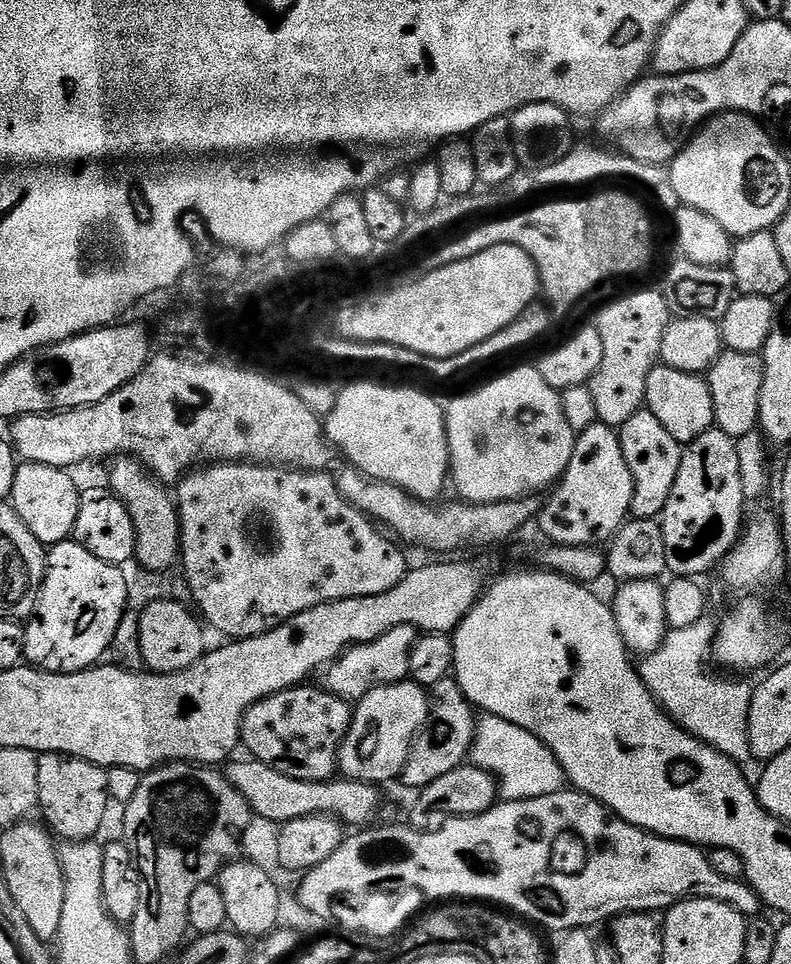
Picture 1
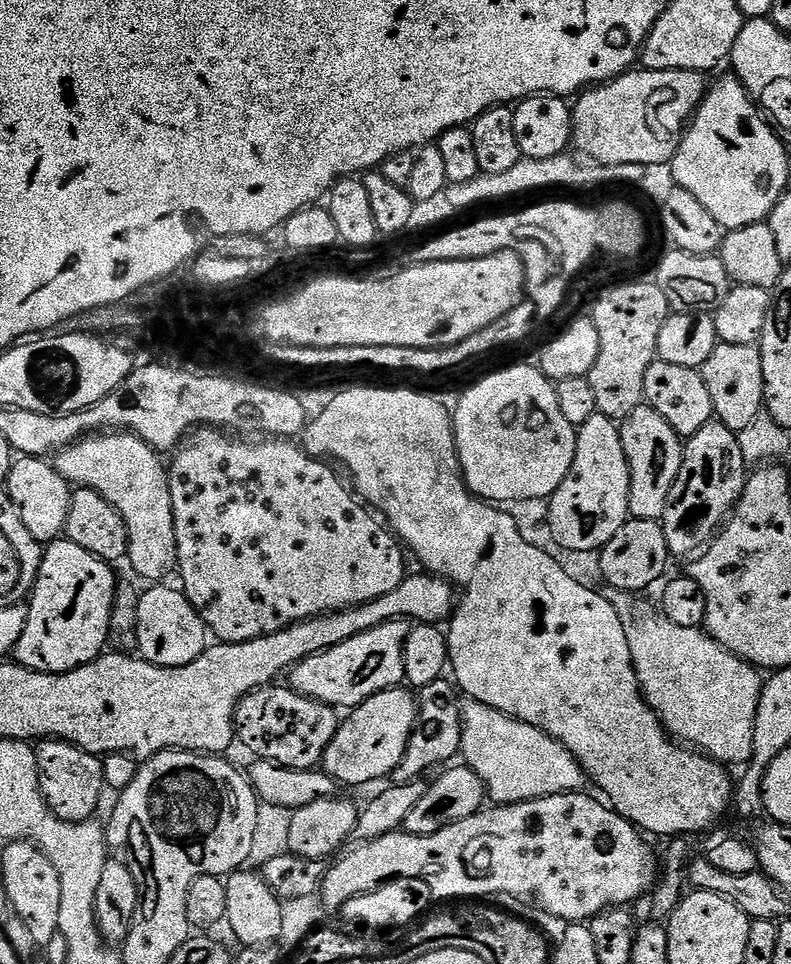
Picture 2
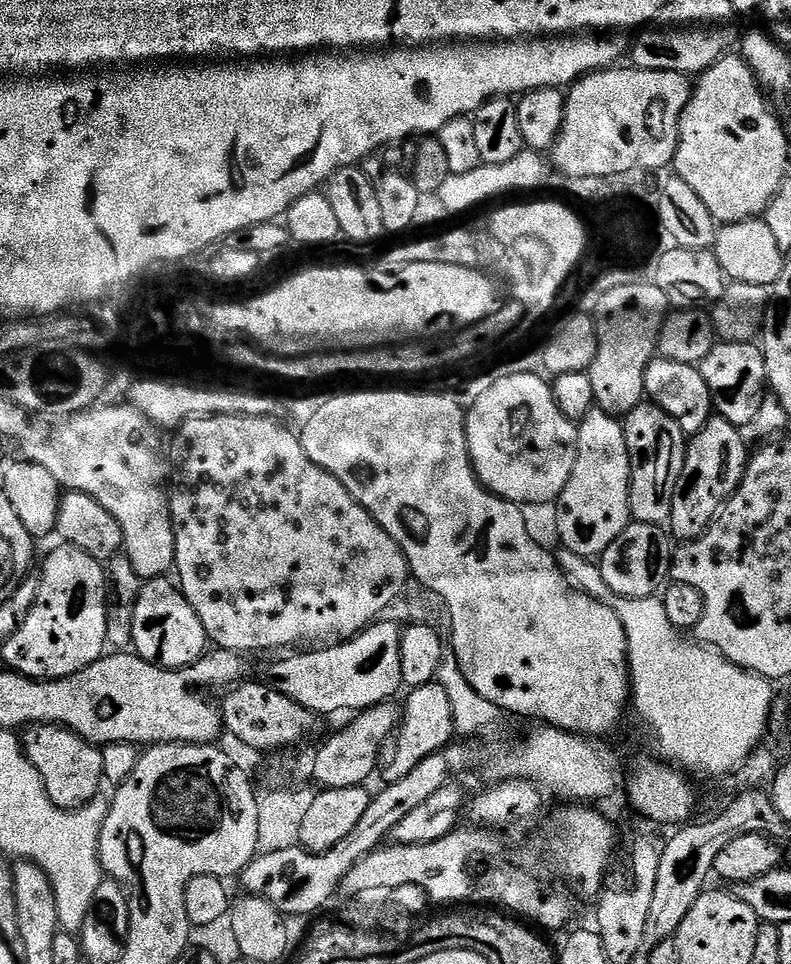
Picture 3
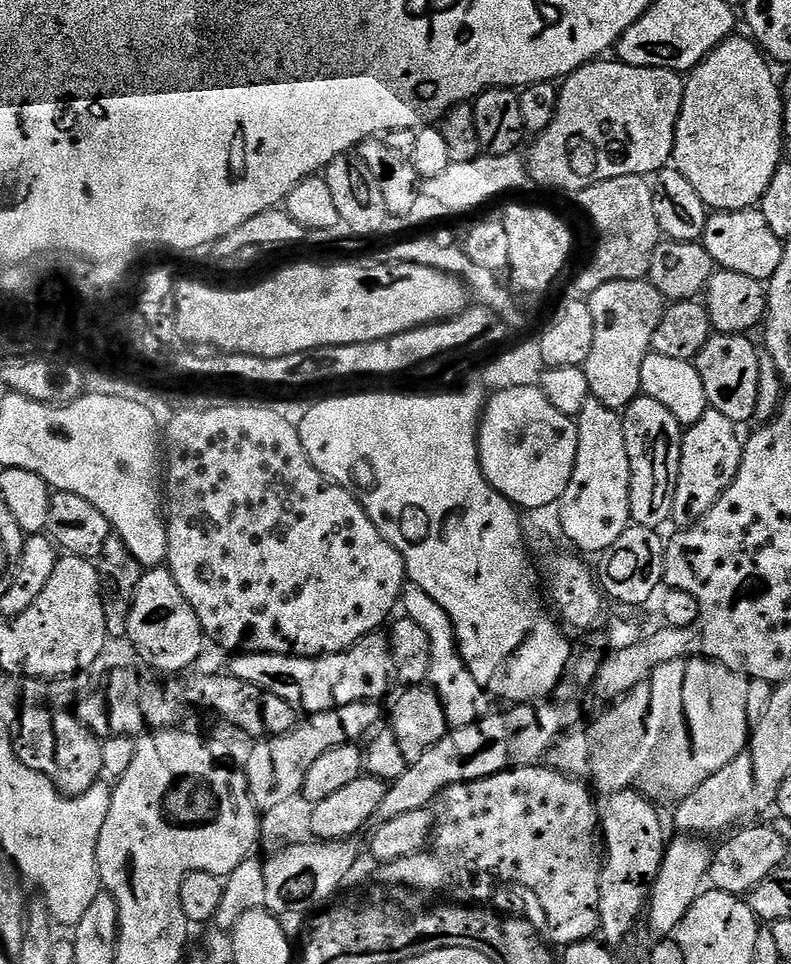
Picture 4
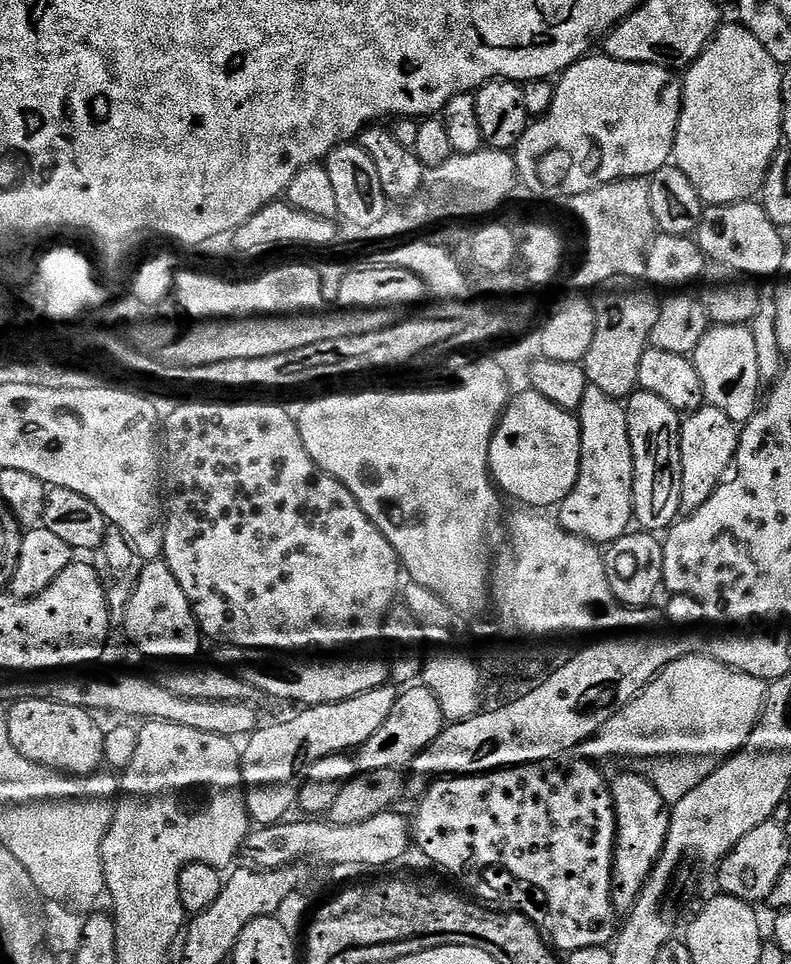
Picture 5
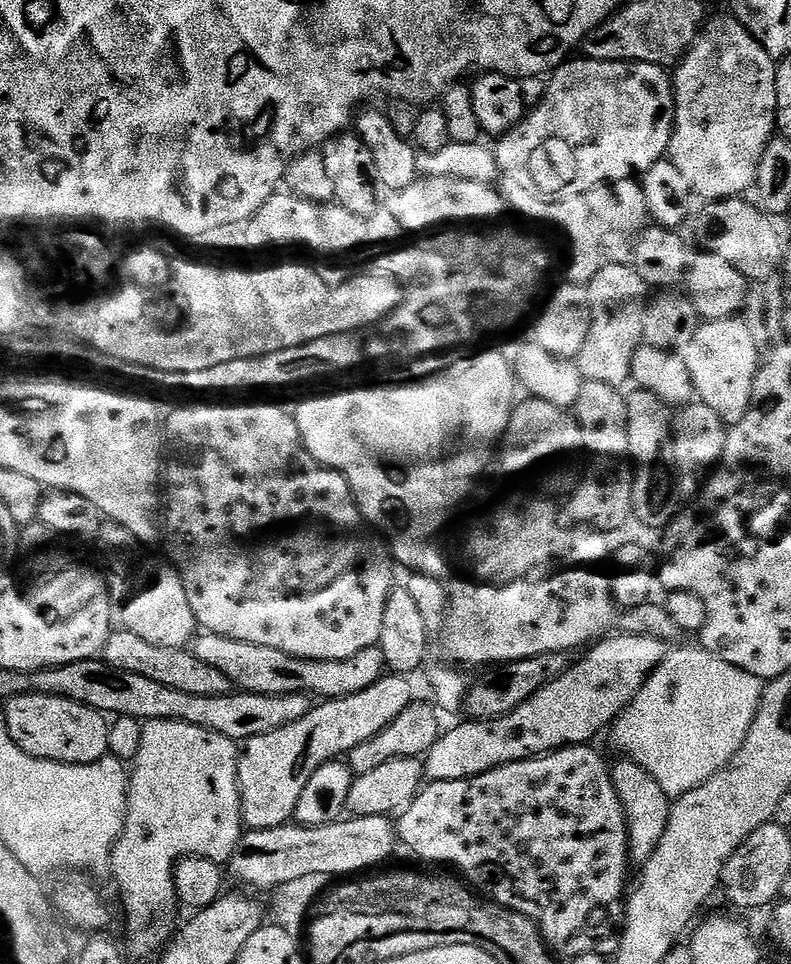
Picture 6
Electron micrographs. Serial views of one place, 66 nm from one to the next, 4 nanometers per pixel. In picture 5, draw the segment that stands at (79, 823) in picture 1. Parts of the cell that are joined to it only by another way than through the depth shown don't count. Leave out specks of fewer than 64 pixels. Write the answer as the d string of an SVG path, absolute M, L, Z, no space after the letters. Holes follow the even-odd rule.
M30 698L15 701L7 713L10 742L22 758L70 776L91 776L104 764L105 729L84 708Z

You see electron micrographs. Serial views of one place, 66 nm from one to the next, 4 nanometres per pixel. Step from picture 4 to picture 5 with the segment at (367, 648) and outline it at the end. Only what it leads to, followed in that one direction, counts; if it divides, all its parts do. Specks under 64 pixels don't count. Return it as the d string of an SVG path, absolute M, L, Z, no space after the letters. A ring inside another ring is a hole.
M224 646L219 651L221 660L219 663L239 676L241 680L246 681L251 688L258 689L265 697L273 696L276 700L293 700L296 706L313 708L334 702L346 702L346 698L354 698L358 694L366 694L370 690L383 688L390 680L387 663L383 659L375 660L372 656L364 656L361 660L332 660L329 664L299 664L296 661L299 659L269 654L264 650Z

